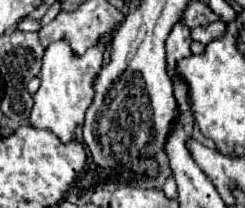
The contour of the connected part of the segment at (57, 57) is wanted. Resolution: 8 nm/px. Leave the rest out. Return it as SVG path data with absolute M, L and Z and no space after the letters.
M104 38L98 46L90 48L84 56L74 56L66 40L54 42L46 48L42 58L42 72L40 72L42 84L40 90L34 94L30 126L54 132L60 138L60 142L72 142L76 128L82 126L82 118L86 116L90 102L94 100L94 74L98 74L98 70L104 64L104 50L108 40L110 38Z

